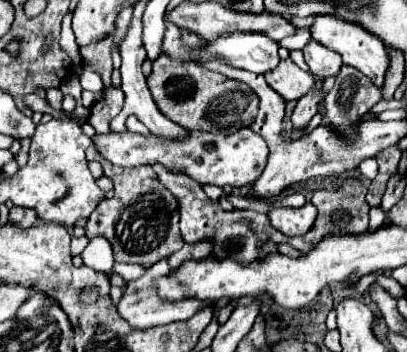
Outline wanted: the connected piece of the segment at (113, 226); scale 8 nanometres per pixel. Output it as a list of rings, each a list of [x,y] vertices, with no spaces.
[[[96,155],[96,161],[102,163],[104,175],[114,183],[114,197],[104,199],[96,211],[90,215],[88,225],[86,225],[86,235],[88,239],[102,235],[112,243],[114,249],[114,259],[118,263],[140,263],[140,265],[152,265],[162,257],[172,255],[182,247],[182,235],[178,229],[178,207],[176,199],[170,197],[170,191],[166,191],[160,183],[158,177],[154,175],[152,167],[116,167],[110,161],[106,161],[102,155]]]

